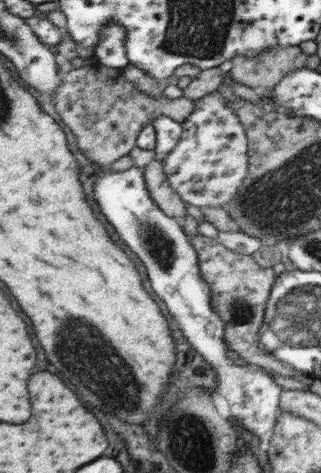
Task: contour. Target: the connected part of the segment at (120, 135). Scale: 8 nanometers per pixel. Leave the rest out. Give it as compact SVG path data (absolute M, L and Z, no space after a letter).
M97 59L88 70L79 70L65 75L62 87L53 96L58 113L77 138L79 149L92 162L102 167L112 167L115 161L134 147L138 131L152 123L155 117L163 115L178 123L193 111L193 102L183 95L176 99L166 96L150 97L136 91L128 81L118 85L120 71L100 63Z

